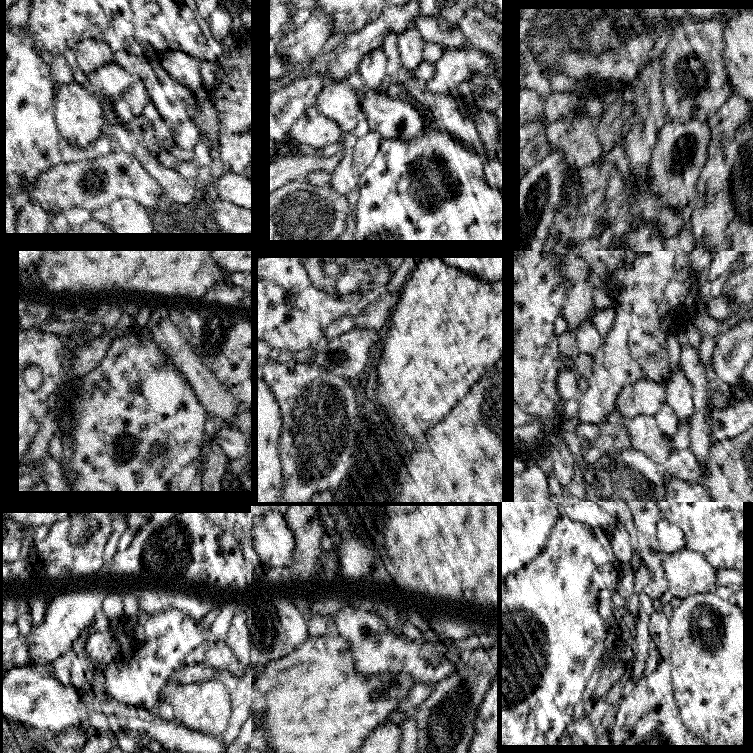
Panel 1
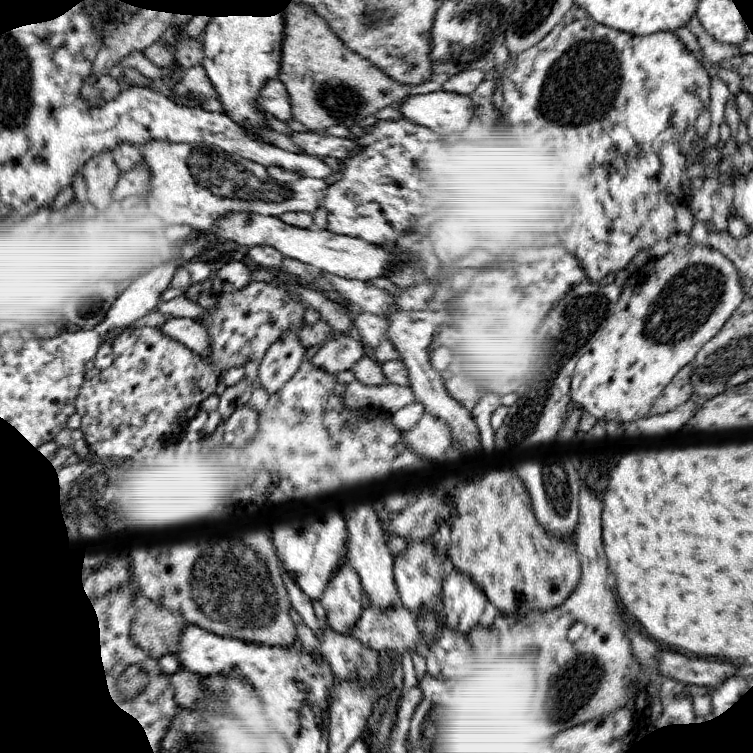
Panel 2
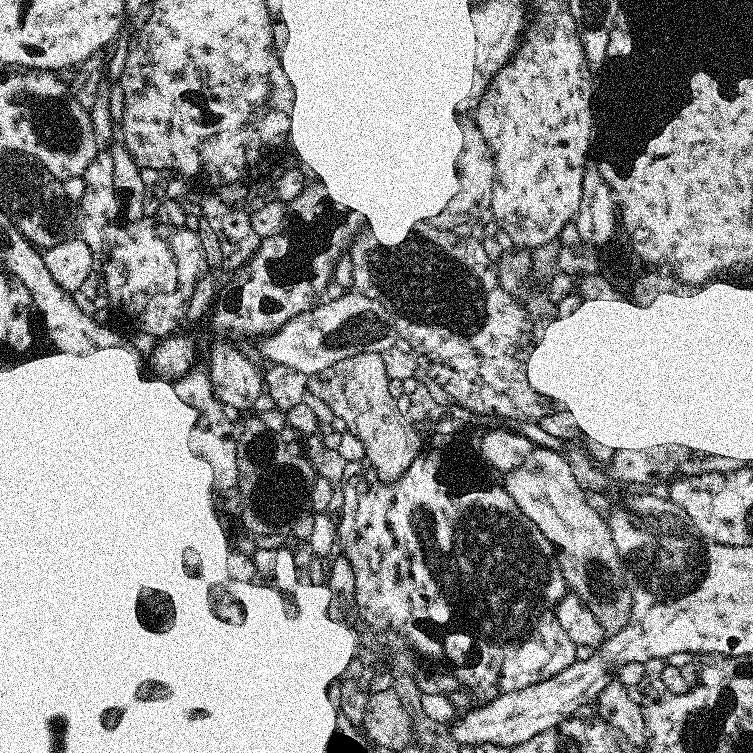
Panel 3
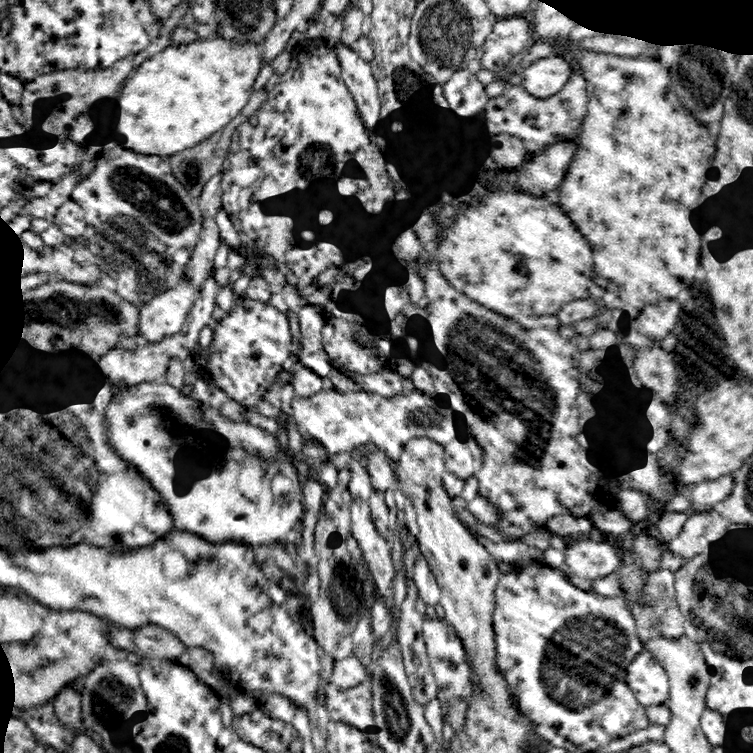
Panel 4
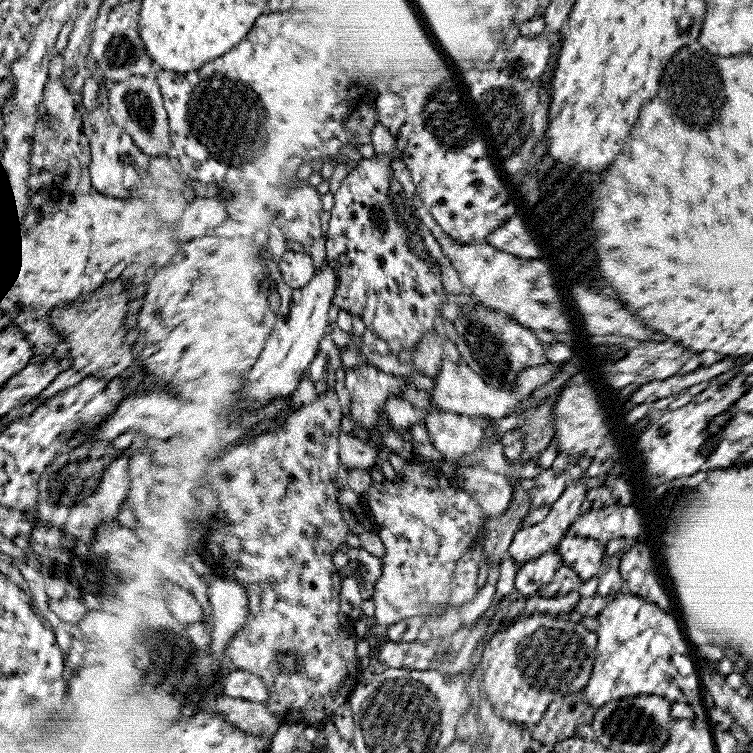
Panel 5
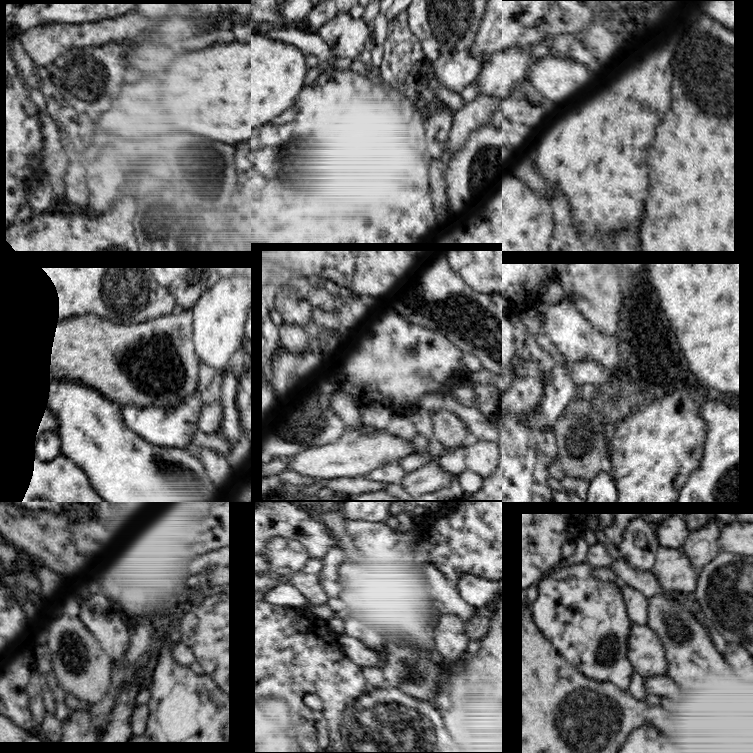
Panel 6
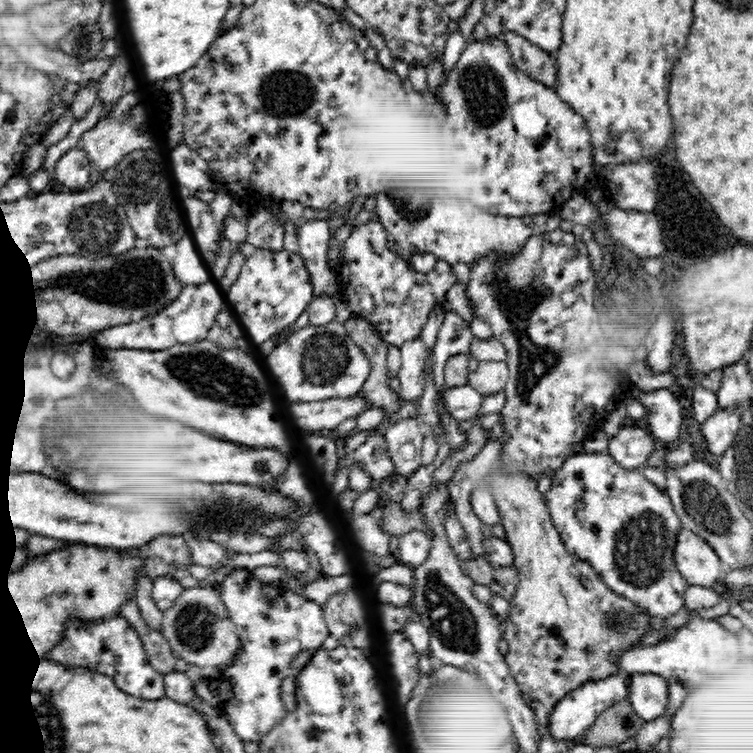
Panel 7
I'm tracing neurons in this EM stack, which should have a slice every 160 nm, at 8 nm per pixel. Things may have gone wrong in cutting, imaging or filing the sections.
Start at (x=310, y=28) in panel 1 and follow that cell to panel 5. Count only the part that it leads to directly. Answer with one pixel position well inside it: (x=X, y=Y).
(x=550, y=488)

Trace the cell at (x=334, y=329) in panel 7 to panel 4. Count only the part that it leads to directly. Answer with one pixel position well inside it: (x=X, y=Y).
(x=336, y=419)

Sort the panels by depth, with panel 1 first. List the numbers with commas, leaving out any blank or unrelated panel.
1, 5, 2, 6, 7, 4, 3

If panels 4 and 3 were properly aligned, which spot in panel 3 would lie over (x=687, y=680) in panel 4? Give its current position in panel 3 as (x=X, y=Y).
(x=607, y=618)

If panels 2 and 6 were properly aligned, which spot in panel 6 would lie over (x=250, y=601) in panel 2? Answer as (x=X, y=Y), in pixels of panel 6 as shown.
(x=604, y=722)

